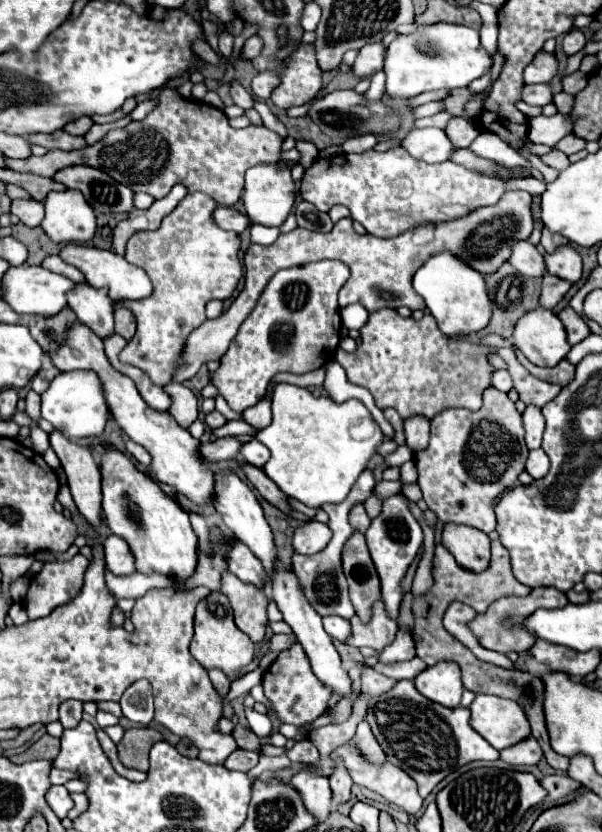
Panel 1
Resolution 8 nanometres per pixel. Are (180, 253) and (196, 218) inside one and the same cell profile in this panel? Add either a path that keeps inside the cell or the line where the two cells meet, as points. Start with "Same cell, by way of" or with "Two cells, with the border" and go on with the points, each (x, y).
Same cell, by way of (194, 237)

